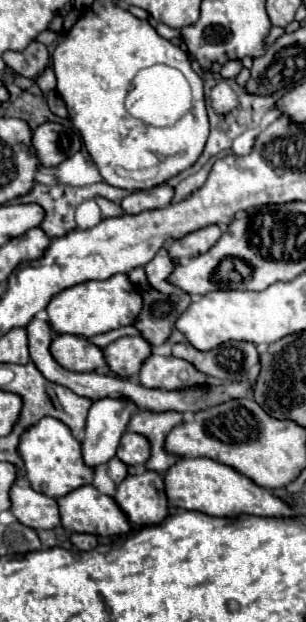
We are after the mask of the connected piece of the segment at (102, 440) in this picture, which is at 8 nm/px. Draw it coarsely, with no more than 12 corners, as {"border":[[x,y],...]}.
{"border":[[125,399],[91,405],[83,461],[97,467],[115,457],[137,407]]}

